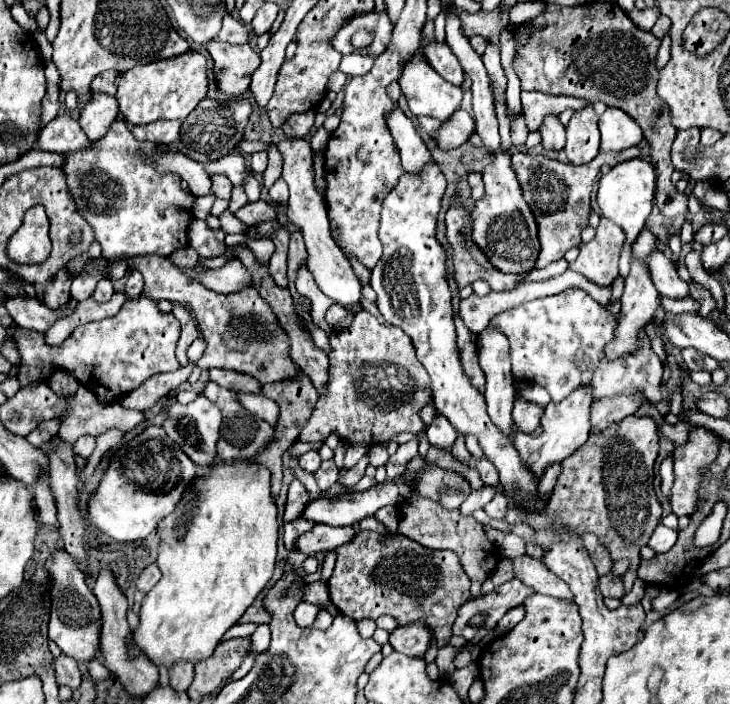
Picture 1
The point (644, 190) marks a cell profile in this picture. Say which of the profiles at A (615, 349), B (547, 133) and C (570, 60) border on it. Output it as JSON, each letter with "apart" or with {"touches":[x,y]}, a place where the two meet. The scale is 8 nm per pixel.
{"A":{"touches":[632,252]},"B":"apart","C":{"touches":[655,180]}}

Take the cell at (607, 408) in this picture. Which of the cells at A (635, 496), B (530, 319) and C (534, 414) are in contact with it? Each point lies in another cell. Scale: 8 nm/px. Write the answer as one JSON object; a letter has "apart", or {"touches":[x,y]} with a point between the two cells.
{"A":{"touches":[613,422]},"B":{"touches":[623,393]},"C":"apart"}

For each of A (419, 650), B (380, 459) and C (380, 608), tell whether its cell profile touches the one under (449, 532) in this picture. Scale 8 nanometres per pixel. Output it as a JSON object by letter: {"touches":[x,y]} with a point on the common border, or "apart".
{"A":"apart","B":"apart","C":{"touches":[439,549]}}

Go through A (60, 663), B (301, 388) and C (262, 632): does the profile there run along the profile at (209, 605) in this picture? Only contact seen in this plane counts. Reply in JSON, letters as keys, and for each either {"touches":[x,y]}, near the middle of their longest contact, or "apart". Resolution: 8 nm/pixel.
{"A":"apart","B":{"touches":[270,476]},"C":"apart"}

